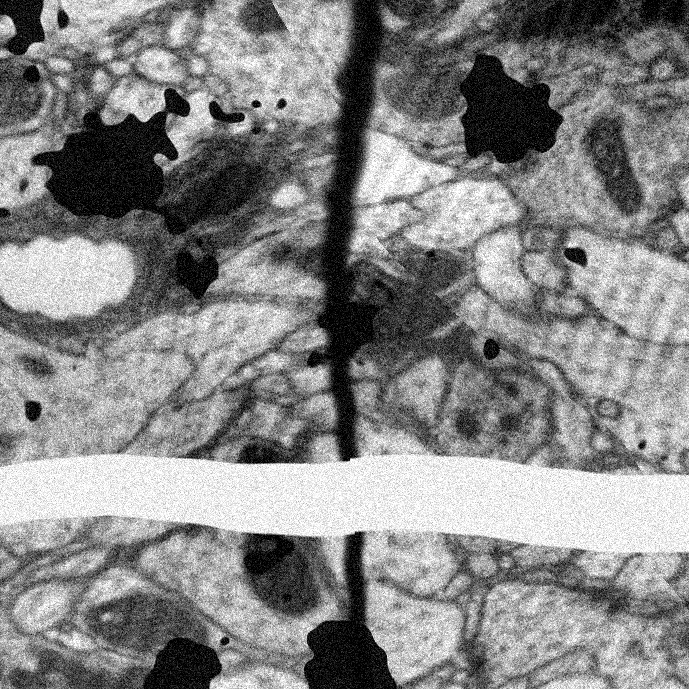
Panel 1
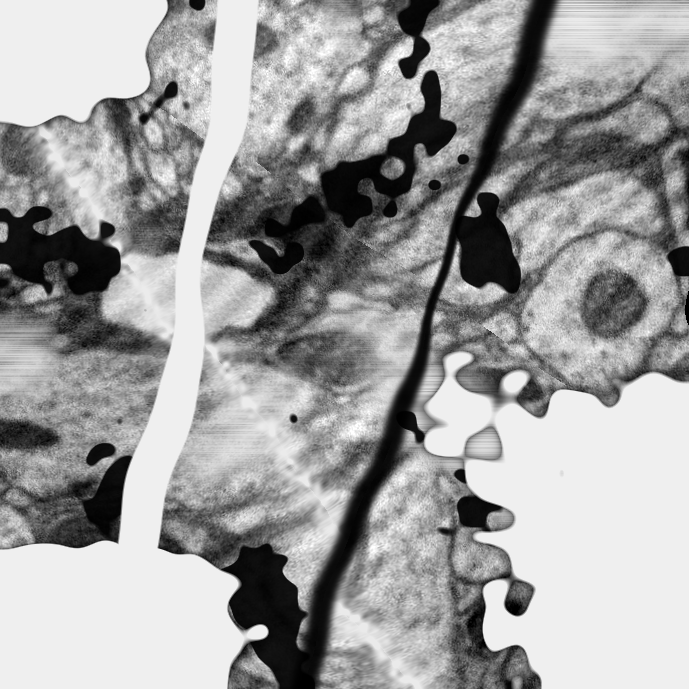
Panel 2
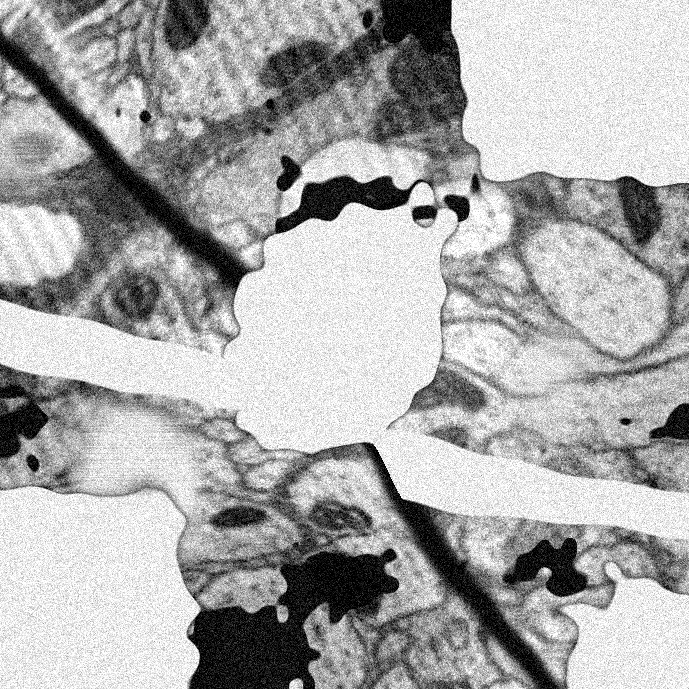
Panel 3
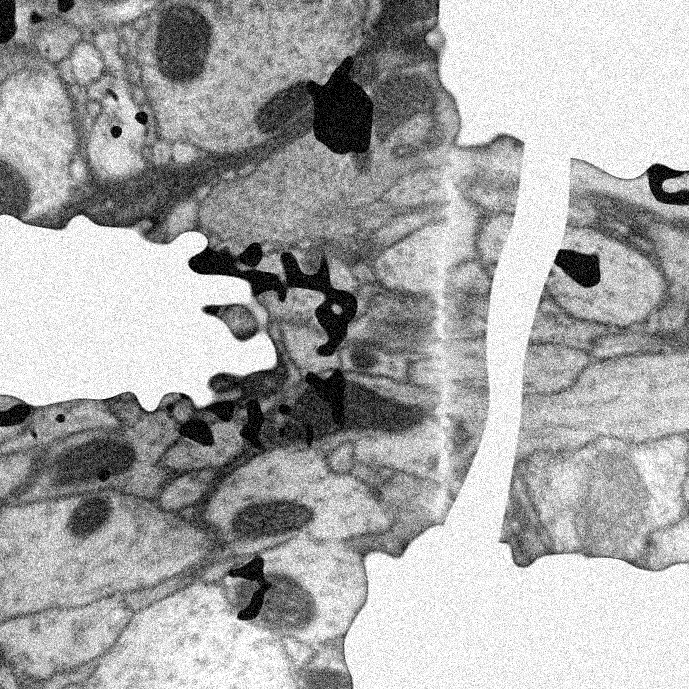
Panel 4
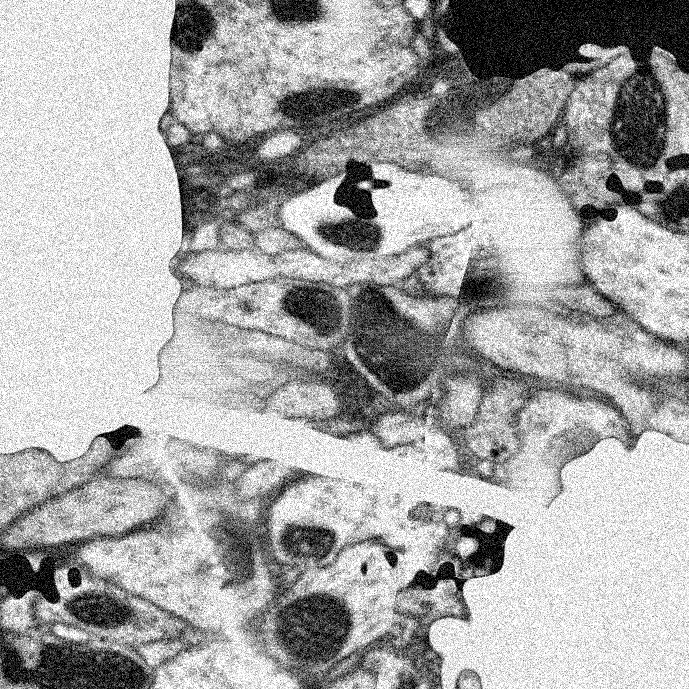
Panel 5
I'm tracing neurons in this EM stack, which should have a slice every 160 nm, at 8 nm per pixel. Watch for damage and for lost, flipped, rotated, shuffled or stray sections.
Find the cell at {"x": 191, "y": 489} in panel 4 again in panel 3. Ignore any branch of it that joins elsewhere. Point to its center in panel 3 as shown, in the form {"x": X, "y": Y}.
{"x": 265, "y": 478}

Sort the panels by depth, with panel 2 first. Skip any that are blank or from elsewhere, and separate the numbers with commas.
2, 1, 5, 3, 4

